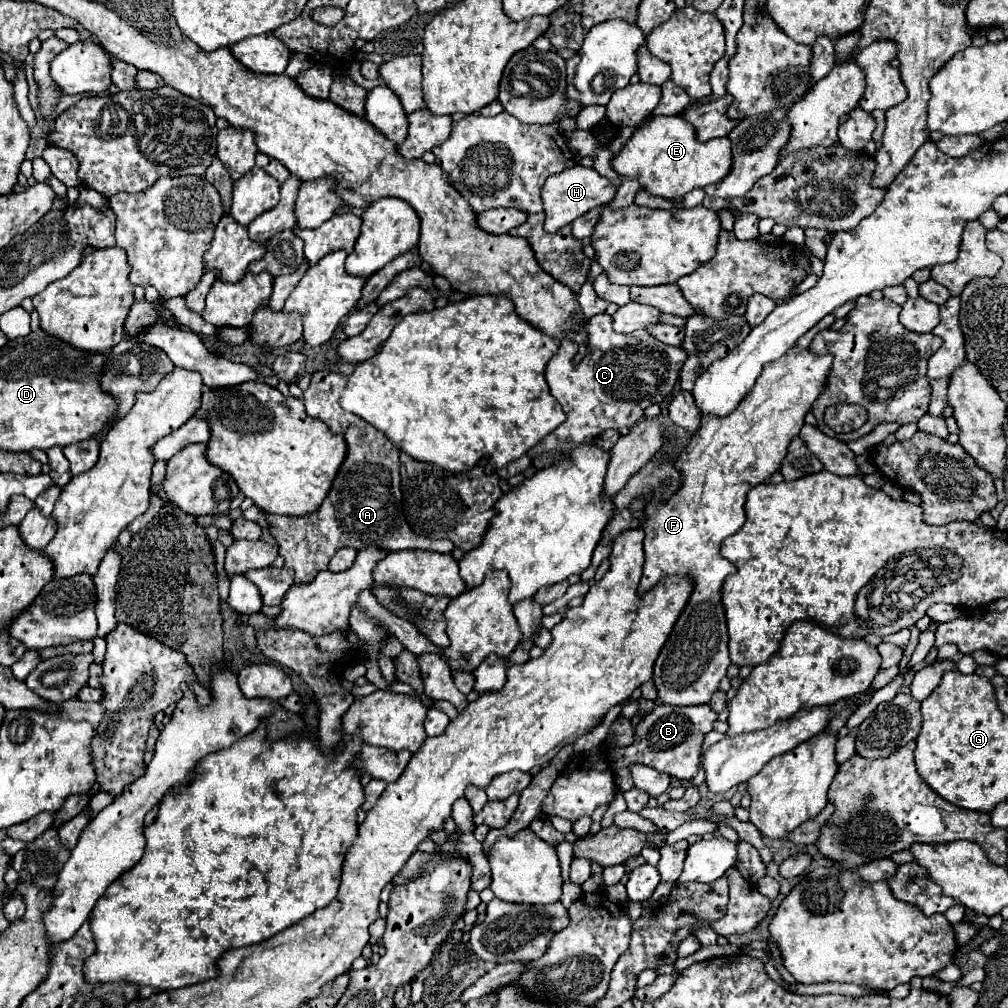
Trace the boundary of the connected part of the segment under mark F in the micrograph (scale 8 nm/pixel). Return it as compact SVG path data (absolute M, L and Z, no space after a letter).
M794 345L792 349L788 349L788 353L786 353L784 357L780 357L780 359L776 359L776 361L764 365L762 375L756 379L756 385L748 391L748 395L744 397L744 401L740 401L740 405L738 405L728 417L702 417L702 425L700 425L698 433L692 435L690 445L684 449L684 453L682 453L682 455L678 457L678 461L674 463L674 467L680 471L682 477L680 477L680 487L678 487L678 491L670 497L670 501L668 501L668 503L662 503L662 505L648 503L648 507L646 507L648 513L646 513L646 521L644 521L644 531L646 531L646 539L644 539L644 567L642 567L642 581L640 581L640 589L638 589L638 591L644 593L644 591L652 589L662 577L666 577L666 575L676 575L676 573L686 573L686 575L694 577L694 581L696 581L690 601L688 601L684 613L680 615L680 619L676 621L674 631L672 631L672 635L668 637L666 645L662 647L660 657L656 659L656 665L654 665L654 677L652 677L652 679L654 679L654 685L656 685L656 689L658 689L660 703L678 705L678 707L680 707L680 705L702 705L702 703L708 703L710 697L712 697L712 693L718 689L720 679L726 677L726 669L728 669L728 665L730 665L730 653L728 653L728 629L726 629L724 607L722 607L722 601L720 601L720 589L722 589L724 579L726 579L728 575L736 573L736 569L734 569L734 565L732 565L728 559L724 559L724 557L720 555L720 543L722 543L728 535L734 535L734 533L744 525L744 521L746 521L746 513L744 513L746 493L748 493L752 487L756 487L758 483L766 483L766 481L770 479L770 475L776 473L776 471L780 469L780 465L782 465L782 461L784 461L784 457L786 457L786 453L788 453L790 441L800 433L800 429L802 429L802 425L804 425L806 413L810 411L812 403L820 397L820 393L822 393L824 387L826 387L826 381L828 381L828 375L830 375L830 367L832 367L832 355L814 355L814 353L810 351L810 347L802 349L802 347L798 347L798 345Z

